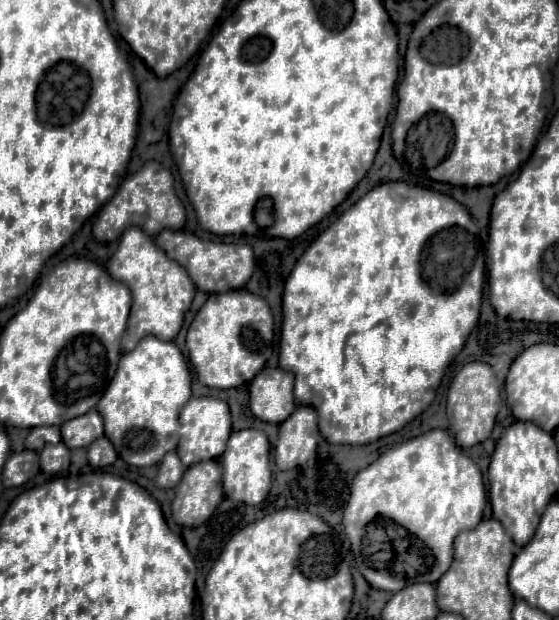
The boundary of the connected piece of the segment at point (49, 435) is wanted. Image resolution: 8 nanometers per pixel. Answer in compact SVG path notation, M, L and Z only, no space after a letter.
M58 426L34 427L26 439L26 448L40 451L45 444L57 444L60 441L61 433Z

